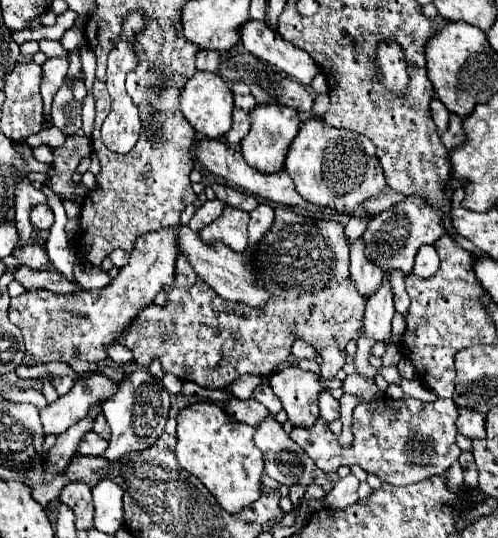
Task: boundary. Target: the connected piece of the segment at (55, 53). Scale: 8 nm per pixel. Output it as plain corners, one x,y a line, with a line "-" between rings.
39,41
39,47
41,51
47,55
47,57
67,57
69,53
59,45
59,41

